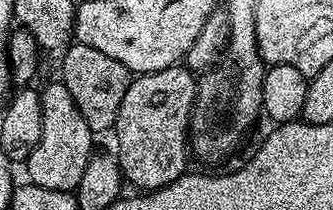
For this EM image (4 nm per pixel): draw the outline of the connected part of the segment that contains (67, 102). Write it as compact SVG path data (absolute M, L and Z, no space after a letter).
M54 79L51 85L41 86L40 92L44 124L40 130L40 143L36 143L32 155L24 162L24 169L30 176L27 177L29 184L52 187L52 191L73 191L78 188L91 153L95 152L96 137L90 132L88 123L84 123L84 115L80 115L76 99L72 99L61 79Z

